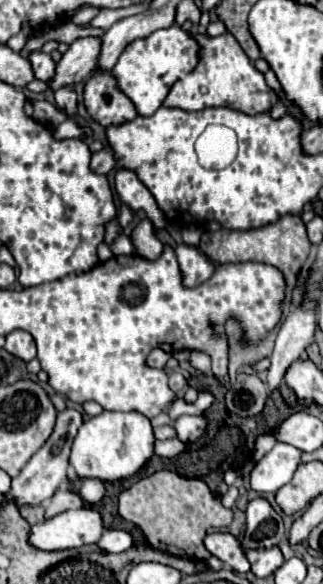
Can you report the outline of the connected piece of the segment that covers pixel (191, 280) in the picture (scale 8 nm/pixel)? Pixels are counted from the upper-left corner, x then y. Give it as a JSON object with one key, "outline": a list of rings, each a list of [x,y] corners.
{"outline":[[[176,245],[176,257],[182,273],[182,285],[184,287],[198,287],[204,281],[208,281],[214,273],[214,263],[208,261],[198,249],[188,245]]]}

